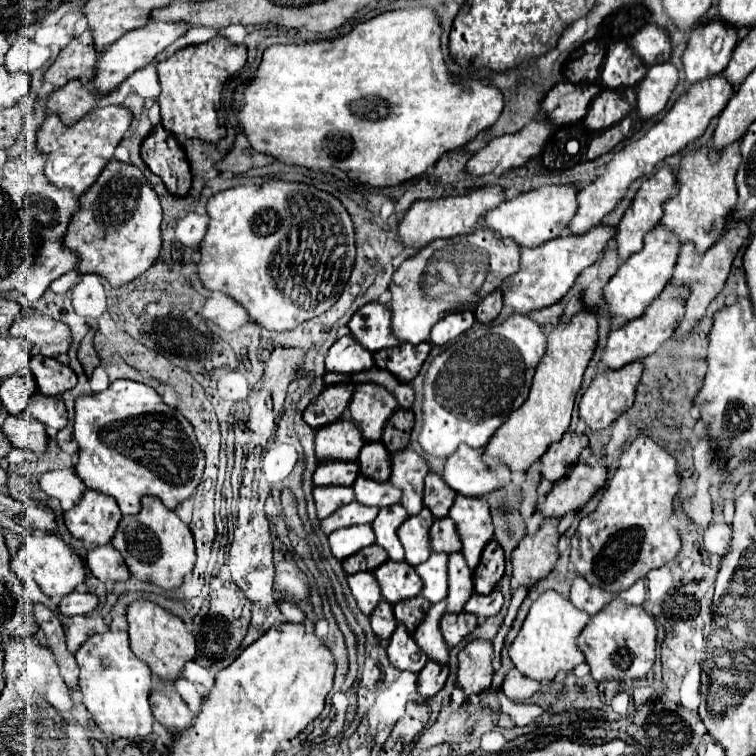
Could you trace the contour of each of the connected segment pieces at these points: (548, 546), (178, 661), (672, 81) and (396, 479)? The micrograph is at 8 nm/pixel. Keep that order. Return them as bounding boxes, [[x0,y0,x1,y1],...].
[[511,522,559,590],[127,600,197,682],[633,62,679,120],[391,446,429,516]]

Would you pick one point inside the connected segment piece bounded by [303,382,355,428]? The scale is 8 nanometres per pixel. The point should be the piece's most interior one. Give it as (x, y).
(330, 406)

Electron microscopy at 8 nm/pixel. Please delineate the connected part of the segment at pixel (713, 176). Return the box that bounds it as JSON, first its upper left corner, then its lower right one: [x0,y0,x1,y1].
[661,142,741,252]

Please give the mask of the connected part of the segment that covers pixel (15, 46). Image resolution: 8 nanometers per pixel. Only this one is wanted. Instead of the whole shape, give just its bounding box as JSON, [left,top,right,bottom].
[5,38,51,72]

